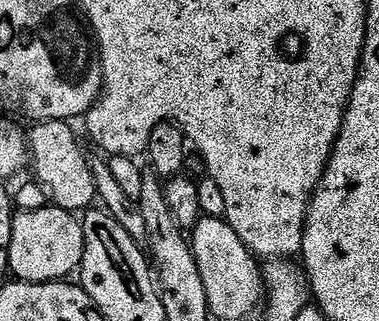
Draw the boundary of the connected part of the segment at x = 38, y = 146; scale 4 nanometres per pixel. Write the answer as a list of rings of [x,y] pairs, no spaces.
[[[52,119],[46,123],[33,123],[28,128],[28,158],[31,160],[36,182],[45,188],[45,194],[52,206],[65,211],[85,213],[94,206],[97,199],[97,186],[93,180],[93,163],[85,156],[77,135],[68,122]]]

